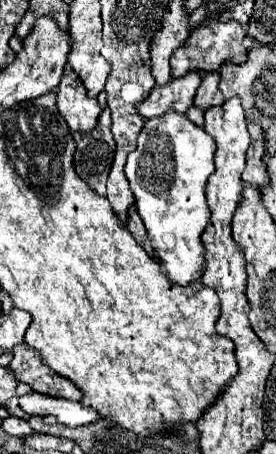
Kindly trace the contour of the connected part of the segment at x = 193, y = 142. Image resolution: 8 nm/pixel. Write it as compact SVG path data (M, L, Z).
M168 111L164 115L152 117L144 123L138 135L138 147L134 153L128 155L126 163L126 177L130 181L130 189L136 197L136 209L148 229L148 239L154 249L154 257L160 261L162 271L178 285L188 285L196 281L204 273L204 247L200 235L208 225L210 211L206 205L206 183L214 171L214 155L216 155L216 141L198 125L194 125L186 113Z

